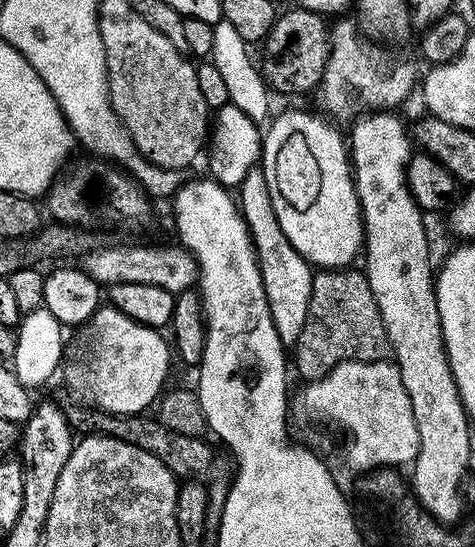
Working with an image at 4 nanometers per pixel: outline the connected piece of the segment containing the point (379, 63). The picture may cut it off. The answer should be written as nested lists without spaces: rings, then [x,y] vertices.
[[[336,19],[329,31],[331,34],[331,53],[329,54],[327,65],[323,71],[323,81],[321,81],[317,89],[319,104],[324,108],[322,111],[326,113],[328,117],[334,118],[336,121],[348,120],[348,122],[351,122],[368,110],[395,110],[398,109],[398,104],[401,103],[414,88],[416,91],[417,85],[421,80],[421,70],[419,72],[418,66],[411,60],[398,60],[397,57],[390,56],[392,53],[388,51],[386,47],[372,42],[363,34],[354,19]]]

